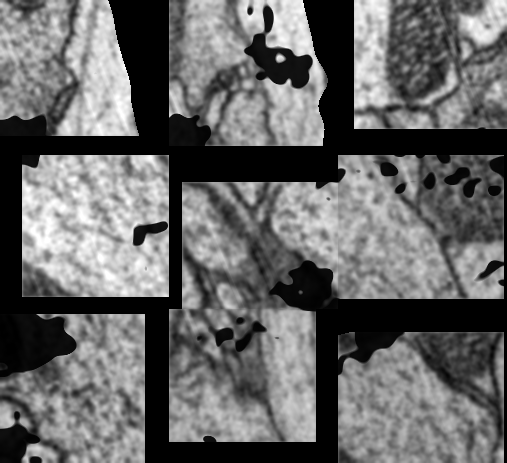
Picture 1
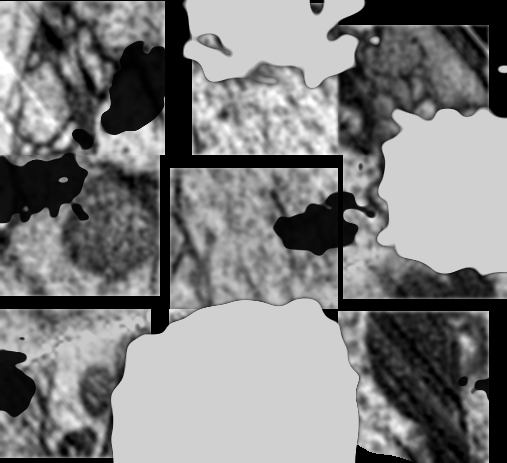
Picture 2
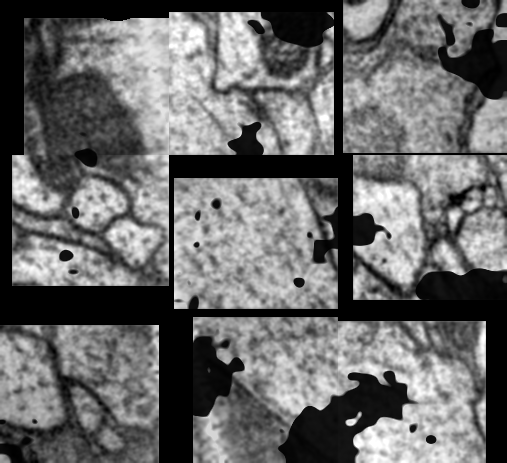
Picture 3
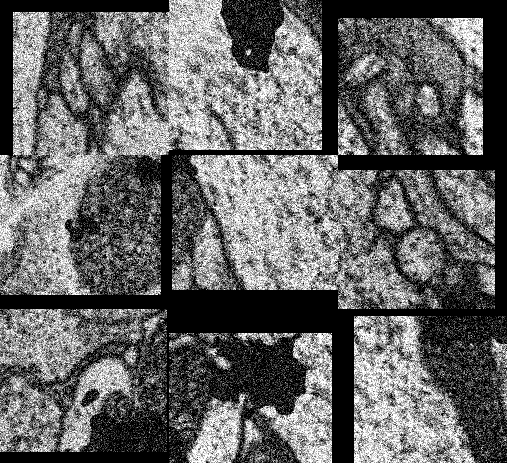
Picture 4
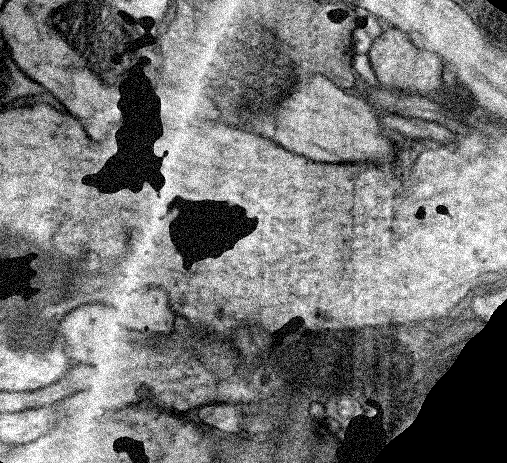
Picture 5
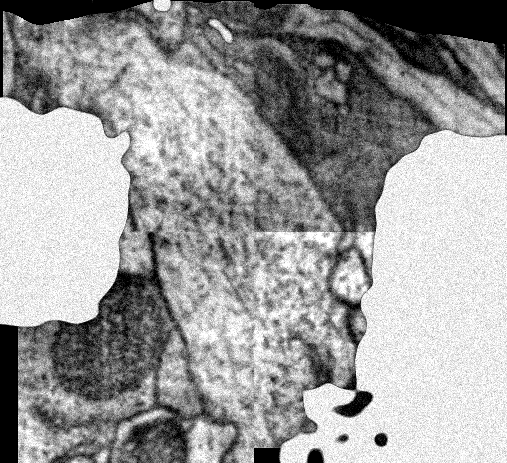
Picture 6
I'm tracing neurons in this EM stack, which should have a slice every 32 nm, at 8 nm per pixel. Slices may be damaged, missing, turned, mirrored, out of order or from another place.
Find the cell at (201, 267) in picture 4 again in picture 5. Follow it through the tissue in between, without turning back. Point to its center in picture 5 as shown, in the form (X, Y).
(166, 105)

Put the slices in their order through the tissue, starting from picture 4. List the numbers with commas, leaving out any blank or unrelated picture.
4, 6, 1, 2, 5, 3

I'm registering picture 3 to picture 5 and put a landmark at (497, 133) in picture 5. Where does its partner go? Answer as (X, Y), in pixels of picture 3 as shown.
(463, 382)

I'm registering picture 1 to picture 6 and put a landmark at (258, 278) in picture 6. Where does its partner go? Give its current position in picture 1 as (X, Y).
(128, 440)

